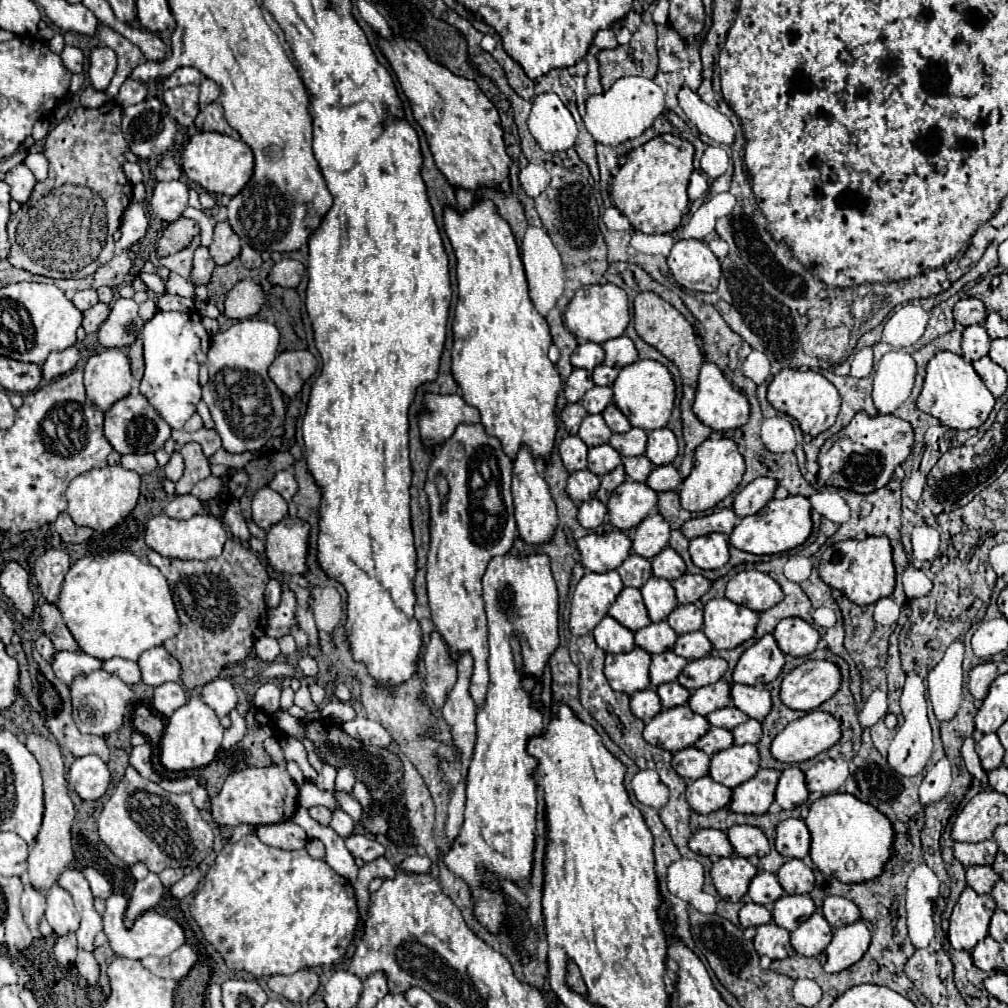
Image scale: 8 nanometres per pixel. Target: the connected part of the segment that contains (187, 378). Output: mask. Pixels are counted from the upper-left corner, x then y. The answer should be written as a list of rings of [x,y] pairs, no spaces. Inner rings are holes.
[[[156,312],[150,322],[142,328],[142,342],[144,342],[144,360],[146,370],[140,382],[140,392],[150,400],[150,404],[158,410],[158,414],[172,426],[182,428],[184,422],[196,412],[196,404],[200,402],[200,384],[198,384],[198,370],[200,364],[206,362],[206,354],[210,348],[210,336],[202,326],[202,316],[198,312]]]

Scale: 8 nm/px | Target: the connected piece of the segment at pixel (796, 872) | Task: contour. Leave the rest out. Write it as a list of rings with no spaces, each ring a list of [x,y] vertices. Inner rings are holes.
[[[786,860],[778,870],[778,882],[788,894],[808,894],[814,888],[814,874],[802,860]]]

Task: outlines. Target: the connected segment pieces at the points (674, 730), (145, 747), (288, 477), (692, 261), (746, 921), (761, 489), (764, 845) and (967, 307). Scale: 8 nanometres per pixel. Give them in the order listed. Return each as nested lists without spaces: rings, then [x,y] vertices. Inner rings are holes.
[[[676,706],[658,712],[658,716],[646,724],[642,736],[652,746],[676,752],[692,746],[708,728],[710,724],[704,716],[692,712],[688,706]]]
[[[144,742],[144,744],[140,744],[140,746],[134,746],[134,748],[132,748],[132,752],[130,752],[130,764],[140,772],[140,776],[142,776],[142,778],[158,782],[160,778],[158,778],[158,776],[156,776],[156,772],[152,770],[150,756],[152,756],[150,742]]]
[[[282,470],[282,472],[278,472],[278,474],[270,480],[268,486],[274,488],[274,490],[276,490],[284,500],[288,500],[288,502],[290,502],[290,498],[294,496],[294,492],[298,490],[296,480],[294,480],[294,476],[292,476],[290,470]]]
[[[680,240],[668,256],[674,280],[690,292],[714,292],[720,280],[720,260],[700,240]]]
[[[748,902],[748,904],[744,904],[742,910],[740,910],[740,924],[742,924],[742,928],[768,924],[770,920],[772,920],[772,914],[770,914],[764,906],[760,906],[760,904]]]
[[[756,478],[746,488],[742,488],[734,498],[734,514],[738,518],[746,518],[750,514],[760,512],[774,496],[776,480],[774,478]]]
[[[732,826],[728,832],[728,840],[734,848],[734,854],[750,858],[750,856],[766,856],[770,852],[770,844],[760,828],[754,826]]]
[[[962,298],[954,306],[954,318],[962,326],[984,324],[986,322],[986,308],[978,298]]]

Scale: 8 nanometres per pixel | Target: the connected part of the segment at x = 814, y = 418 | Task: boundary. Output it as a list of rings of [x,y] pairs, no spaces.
[[[790,368],[780,370],[768,386],[768,402],[778,412],[796,418],[802,434],[812,436],[812,438],[822,434],[824,430],[828,430],[840,412],[838,390],[822,374],[818,374],[814,370],[806,370],[806,372],[790,370]]]

